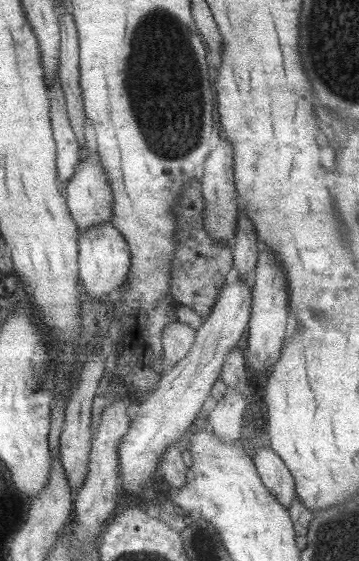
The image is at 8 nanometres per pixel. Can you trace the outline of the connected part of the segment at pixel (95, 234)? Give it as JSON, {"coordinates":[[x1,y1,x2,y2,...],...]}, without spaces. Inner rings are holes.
{"coordinates":[[112,222,94,226,82,234,81,240,81,280,88,287,90,295,102,299,120,290,129,281,133,269,134,255,126,235]]}

